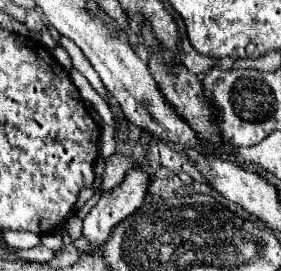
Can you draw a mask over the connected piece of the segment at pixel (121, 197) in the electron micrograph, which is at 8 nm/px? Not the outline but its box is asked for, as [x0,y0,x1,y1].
[83,166,149,244]

